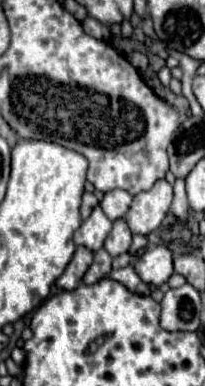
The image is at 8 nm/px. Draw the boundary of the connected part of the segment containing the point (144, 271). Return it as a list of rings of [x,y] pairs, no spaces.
[[[155,245],[153,249],[145,251],[133,263],[133,267],[147,285],[159,287],[173,275],[173,253],[163,245]]]

